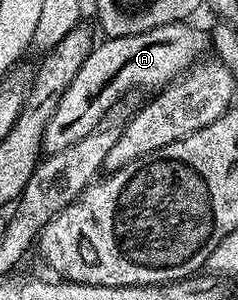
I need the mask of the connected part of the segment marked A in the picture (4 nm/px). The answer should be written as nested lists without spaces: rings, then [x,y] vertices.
[[[172,22],[151,32],[126,38],[105,38],[94,45],[83,60],[83,68],[75,72],[75,80],[63,92],[45,133],[46,155],[60,152],[95,131],[110,117],[109,109],[128,90],[156,92],[184,74],[207,50],[207,34],[185,22]]]

